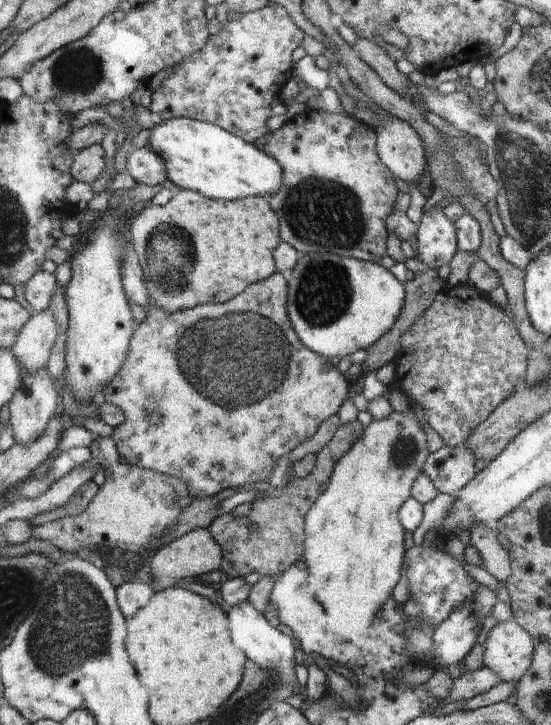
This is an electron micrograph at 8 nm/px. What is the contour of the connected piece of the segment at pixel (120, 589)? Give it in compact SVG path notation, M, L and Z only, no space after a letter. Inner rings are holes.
M132 579L115 587L118 606L125 620L132 618L139 608L144 608L155 590L142 580Z

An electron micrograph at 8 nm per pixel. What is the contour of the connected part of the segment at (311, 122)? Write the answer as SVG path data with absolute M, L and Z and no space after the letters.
M298 107L292 112L292 120L287 120L280 128L271 131L264 145L264 152L272 156L280 166L282 166L282 184L280 188L270 196L267 201L274 214L278 217L280 227L280 240L286 242L294 250L298 250L301 255L308 253L332 253L341 257L350 257L366 262L378 262L382 256L386 255L388 230L386 230L386 218L390 216L390 210L394 208L396 196L398 196L398 187L394 175L384 166L376 150L376 129L358 119L342 113L328 113L326 111L317 111L311 108Z

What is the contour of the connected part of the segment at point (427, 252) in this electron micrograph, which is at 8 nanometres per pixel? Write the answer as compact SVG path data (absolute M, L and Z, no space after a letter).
M434 205L428 212L424 212L417 223L419 259L434 270L450 263L458 252L455 222L448 220L442 210Z

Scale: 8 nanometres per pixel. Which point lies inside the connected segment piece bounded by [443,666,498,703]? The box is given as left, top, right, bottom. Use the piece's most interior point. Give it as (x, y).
(472, 683)

